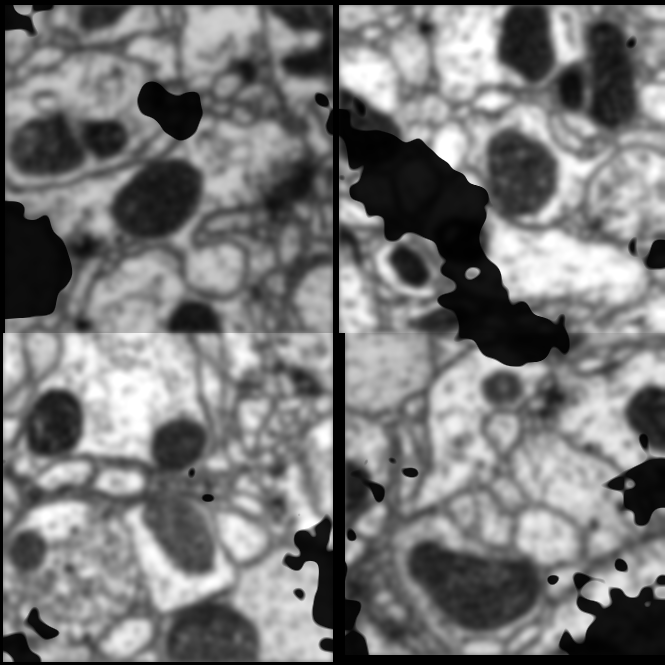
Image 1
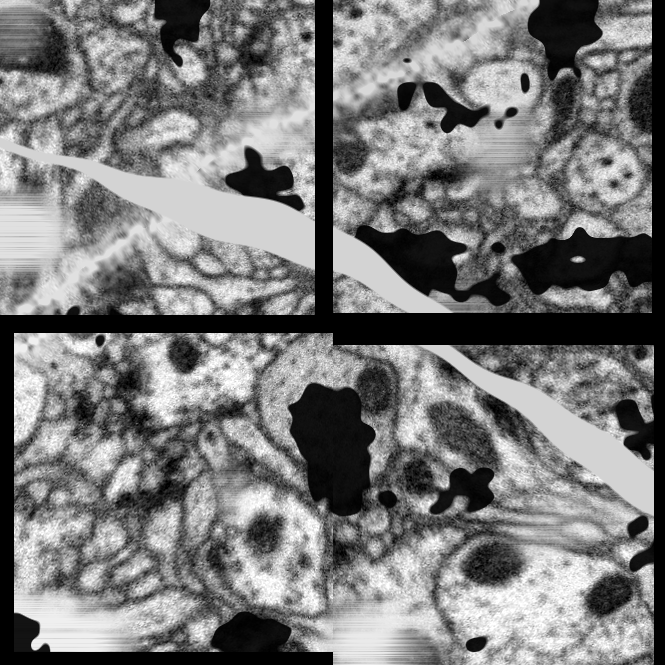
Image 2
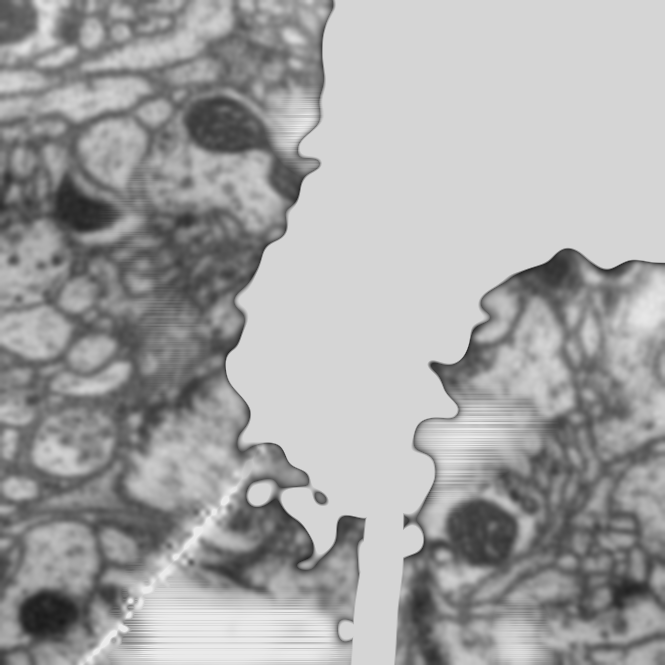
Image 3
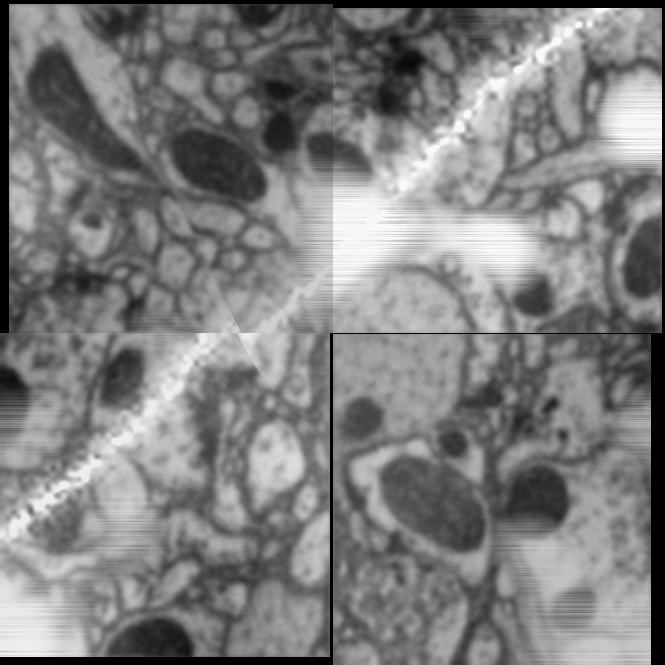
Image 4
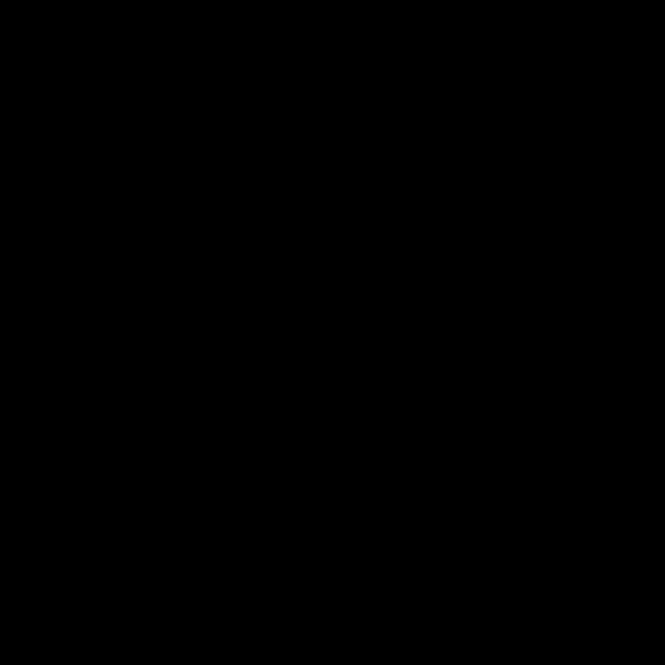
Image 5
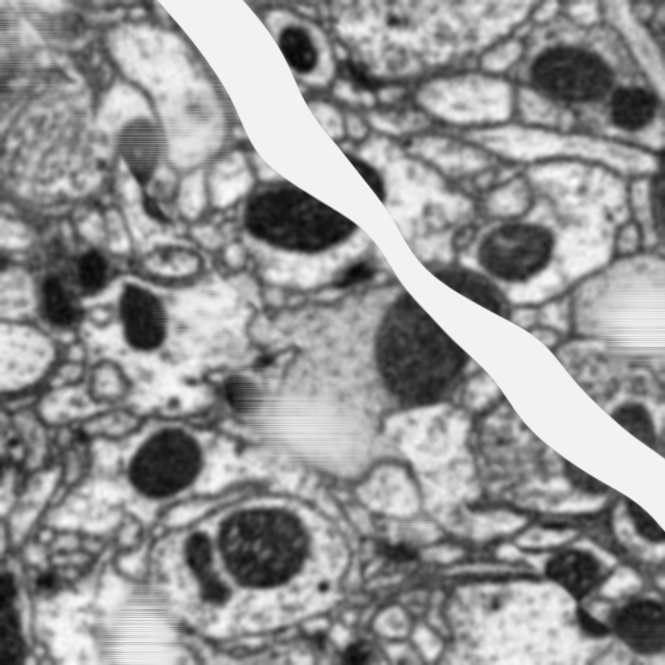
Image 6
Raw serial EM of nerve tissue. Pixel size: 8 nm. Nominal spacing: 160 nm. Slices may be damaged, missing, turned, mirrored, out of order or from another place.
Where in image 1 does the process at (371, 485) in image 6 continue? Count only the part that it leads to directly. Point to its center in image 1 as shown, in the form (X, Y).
(243, 537)

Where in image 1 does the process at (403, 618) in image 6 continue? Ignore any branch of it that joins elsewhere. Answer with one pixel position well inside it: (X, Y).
(251, 414)

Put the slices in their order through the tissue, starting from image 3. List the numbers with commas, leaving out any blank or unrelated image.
3, 2, 4, 1, 6

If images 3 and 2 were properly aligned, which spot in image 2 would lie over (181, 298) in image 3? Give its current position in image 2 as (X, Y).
(471, 240)

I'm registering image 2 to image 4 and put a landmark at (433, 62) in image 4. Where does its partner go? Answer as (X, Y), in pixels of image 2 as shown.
(79, 459)

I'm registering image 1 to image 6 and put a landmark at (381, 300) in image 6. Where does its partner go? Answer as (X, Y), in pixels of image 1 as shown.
(589, 350)

